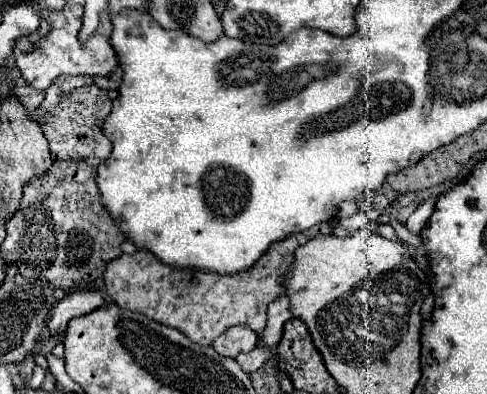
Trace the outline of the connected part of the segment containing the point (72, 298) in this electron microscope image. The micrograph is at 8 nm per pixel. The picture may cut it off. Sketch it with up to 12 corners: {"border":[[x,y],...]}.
{"border":[[71,291],[55,305],[47,327],[61,335],[73,317],[105,303],[103,291]]}

